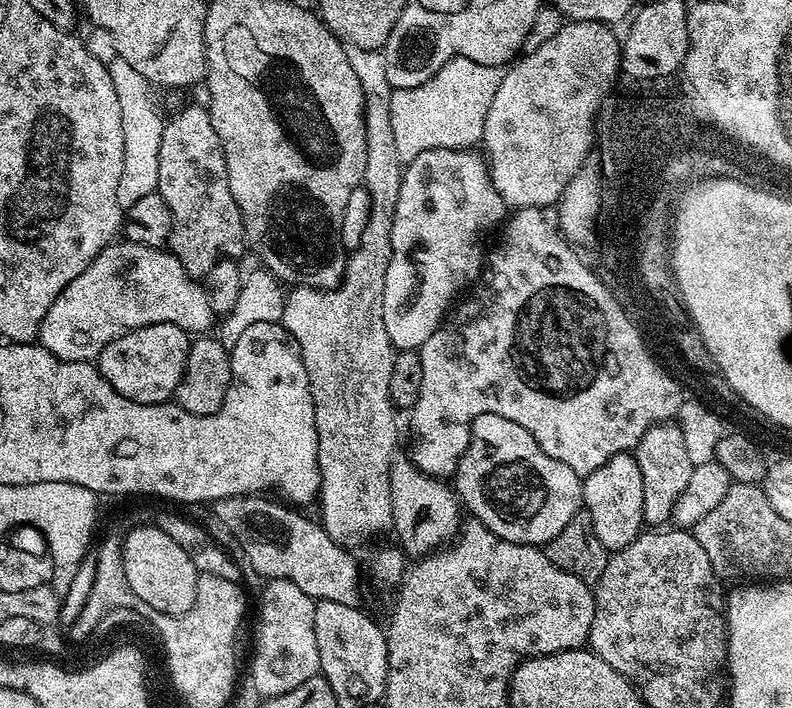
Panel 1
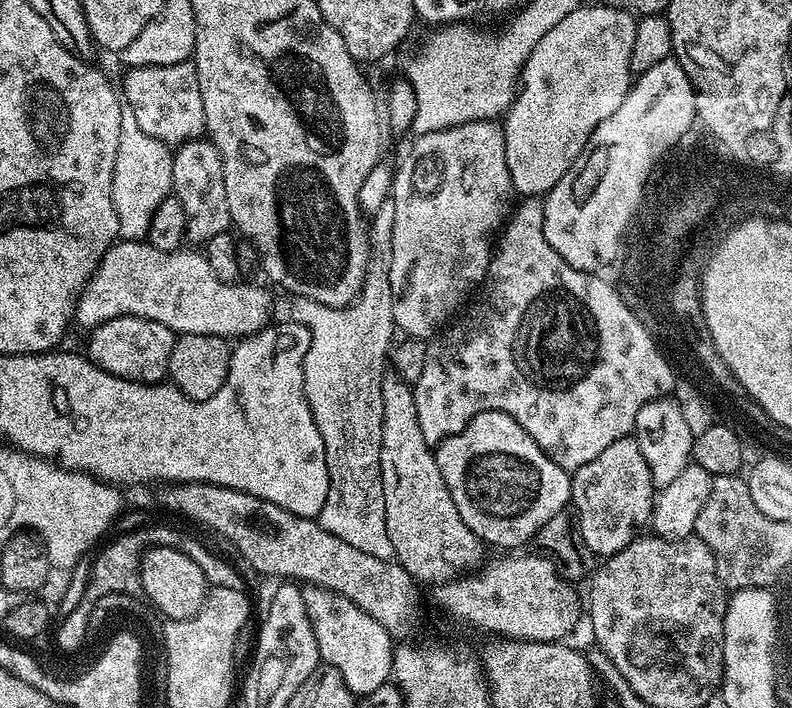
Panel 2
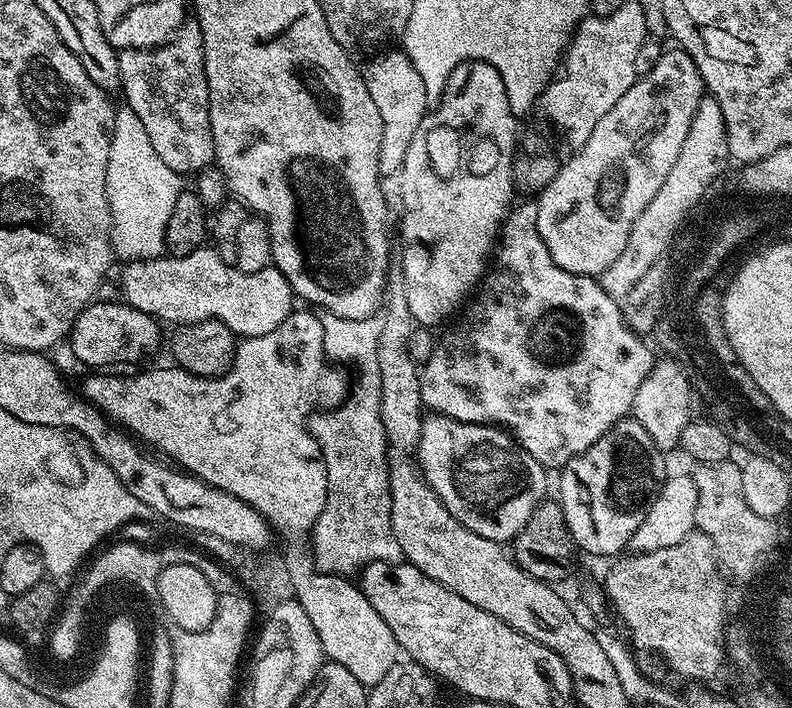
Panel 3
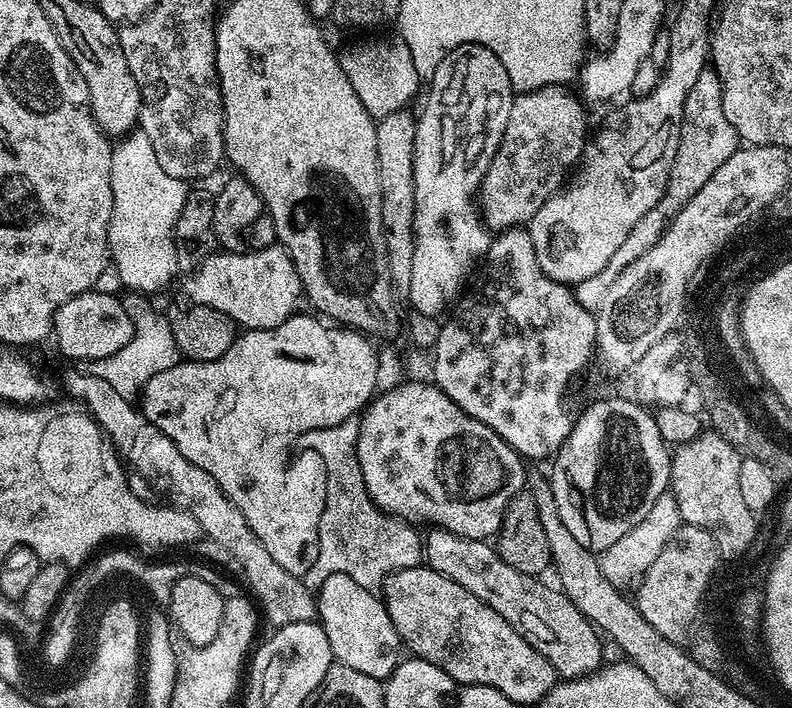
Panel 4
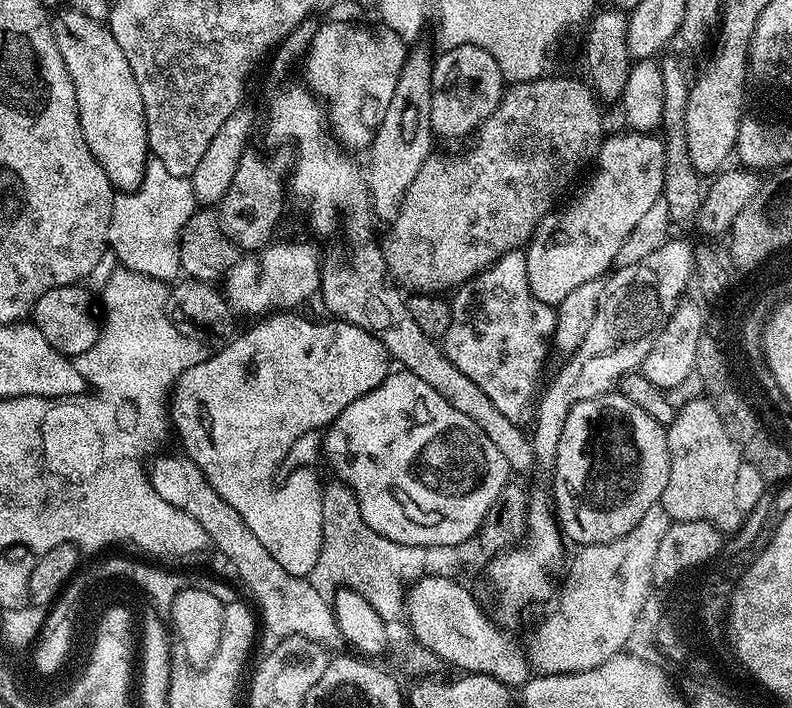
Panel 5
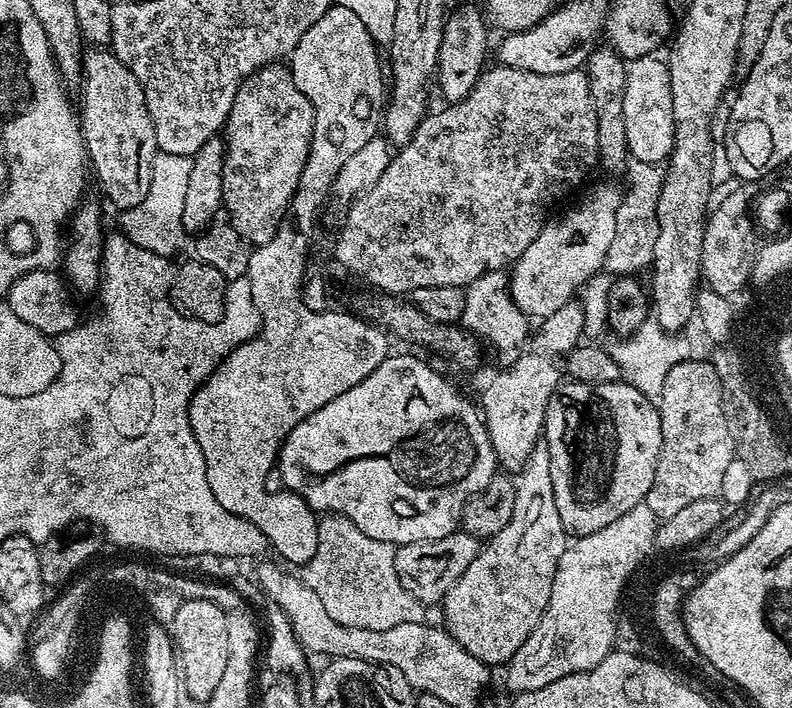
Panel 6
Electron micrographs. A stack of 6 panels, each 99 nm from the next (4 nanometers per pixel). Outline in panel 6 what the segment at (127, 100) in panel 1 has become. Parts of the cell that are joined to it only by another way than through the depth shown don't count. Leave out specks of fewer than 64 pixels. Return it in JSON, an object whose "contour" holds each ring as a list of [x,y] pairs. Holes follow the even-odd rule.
{"contour":[[[157,151],[154,158],[154,178],[150,182],[150,194],[146,194],[144,203],[140,205],[139,214],[124,214],[120,220],[123,235],[134,242],[142,250],[150,250],[159,256],[169,258],[180,248],[180,243],[186,239],[182,224],[182,205],[186,199],[186,186],[189,185],[192,161],[189,157],[178,154],[166,154]]]}

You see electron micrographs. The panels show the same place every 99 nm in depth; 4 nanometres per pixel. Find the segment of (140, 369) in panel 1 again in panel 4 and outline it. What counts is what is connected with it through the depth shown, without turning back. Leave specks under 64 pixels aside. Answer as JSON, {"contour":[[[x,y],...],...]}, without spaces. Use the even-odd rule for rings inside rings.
{"contour":[[[100,291],[83,292],[70,298],[70,302],[63,304],[52,319],[54,341],[68,360],[105,360],[110,358],[110,354],[122,350],[122,346],[126,346],[134,334],[134,322],[125,301]]]}

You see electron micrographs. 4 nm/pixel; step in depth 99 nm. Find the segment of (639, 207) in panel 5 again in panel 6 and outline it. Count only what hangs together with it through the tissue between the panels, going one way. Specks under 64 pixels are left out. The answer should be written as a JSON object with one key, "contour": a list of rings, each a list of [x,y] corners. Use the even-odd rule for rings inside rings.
{"contour":[[[604,184],[601,186],[601,188],[594,189],[590,196],[580,201],[558,224],[554,225],[555,223],[553,223],[547,225],[545,229],[540,232],[538,238],[527,247],[527,250],[525,250],[522,255],[520,255],[519,259],[511,269],[509,288],[511,290],[512,297],[515,300],[515,304],[520,310],[524,312],[526,316],[530,318],[535,318],[535,316],[537,316],[537,318],[549,316],[550,314],[554,313],[554,311],[558,310],[559,307],[568,304],[575,297],[573,296],[575,290],[577,293],[577,291],[579,291],[584,286],[584,284],[588,282],[588,280],[592,279],[593,276],[599,273],[599,270],[604,266],[605,256],[612,241],[614,233],[614,222],[616,220],[616,214],[620,206],[621,199],[621,191],[618,192],[615,186],[612,184]]]}

